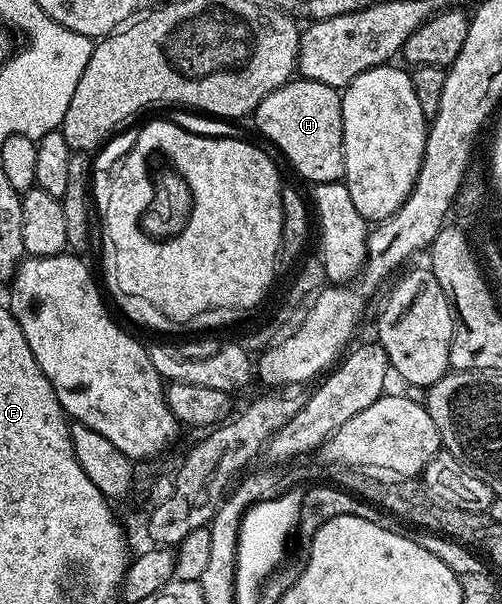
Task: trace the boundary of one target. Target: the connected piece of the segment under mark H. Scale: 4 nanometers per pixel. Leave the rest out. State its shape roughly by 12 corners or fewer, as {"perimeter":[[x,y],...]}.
{"perimeter":[[292,79],[255,125],[315,185],[343,181],[340,90]]}

